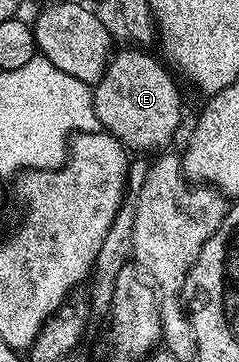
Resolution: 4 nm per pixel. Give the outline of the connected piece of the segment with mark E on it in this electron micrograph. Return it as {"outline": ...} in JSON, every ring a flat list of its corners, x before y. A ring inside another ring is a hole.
{"outline":[[138,47,126,48,130,49,122,49,119,53,117,50,111,56,102,78,99,79,97,85,93,86,96,119,100,119,102,129,111,133,127,150,135,149,138,152,135,154,138,155,146,155,142,153,150,152,153,154,155,151,165,150,162,148,173,139,174,132,177,131,178,124,182,121,182,99,178,95,177,85,170,78,171,70,161,60,158,62,150,51,143,51]]}

